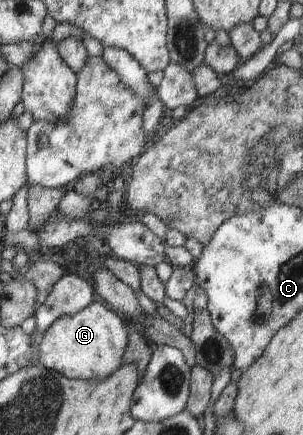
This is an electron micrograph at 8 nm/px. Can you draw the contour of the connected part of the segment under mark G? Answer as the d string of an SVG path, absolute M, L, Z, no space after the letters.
M100 300L91 302L76 314L59 316L40 336L38 343L39 365L63 374L69 379L99 380L111 375L122 363L123 352L128 340L128 326L124 316L109 308Z

